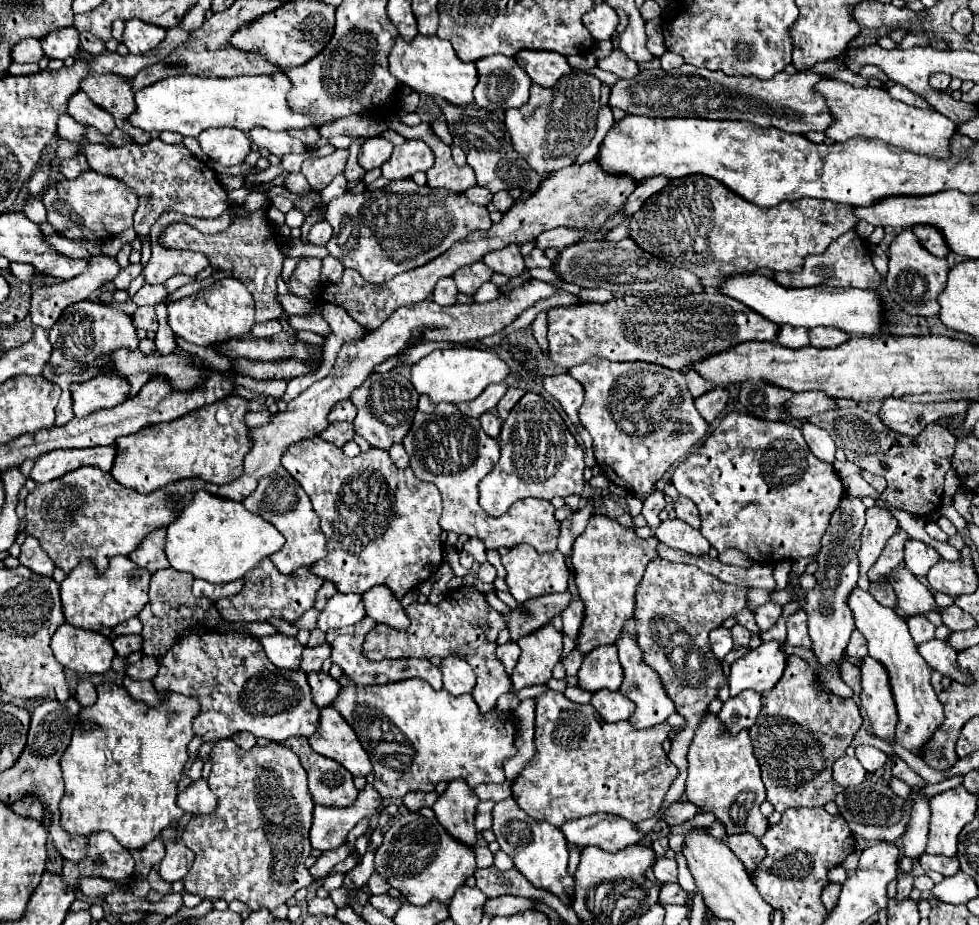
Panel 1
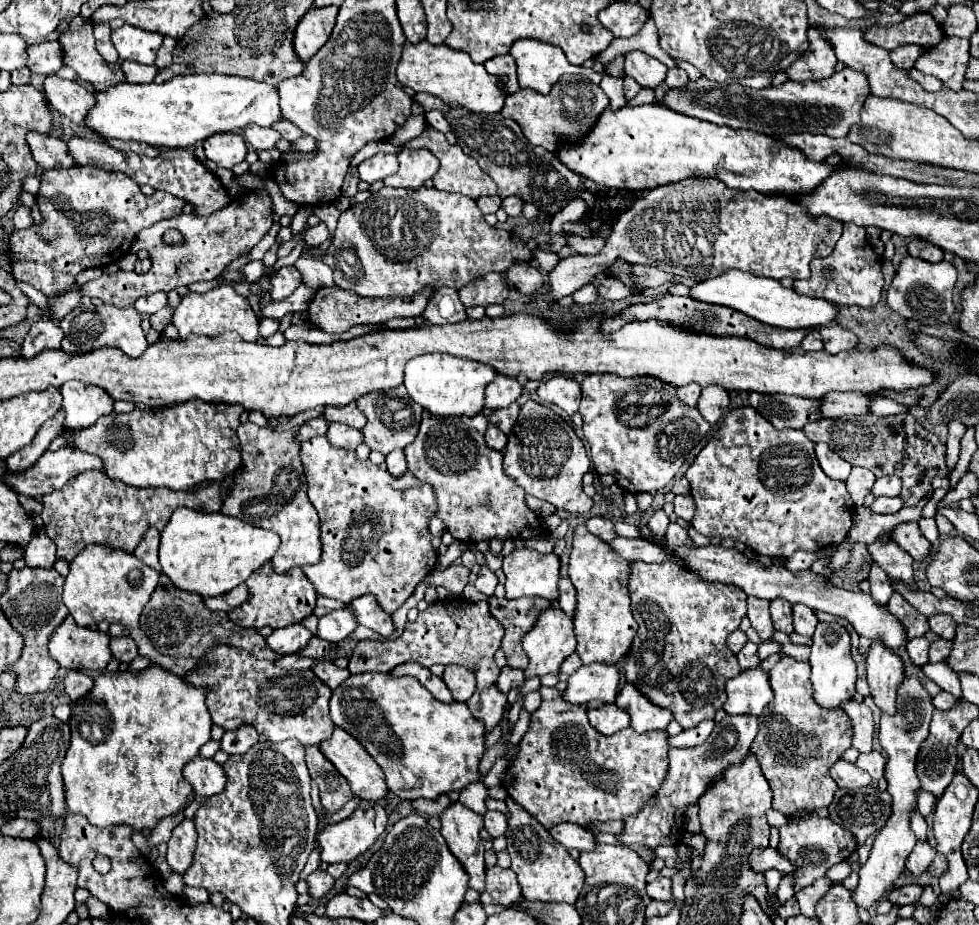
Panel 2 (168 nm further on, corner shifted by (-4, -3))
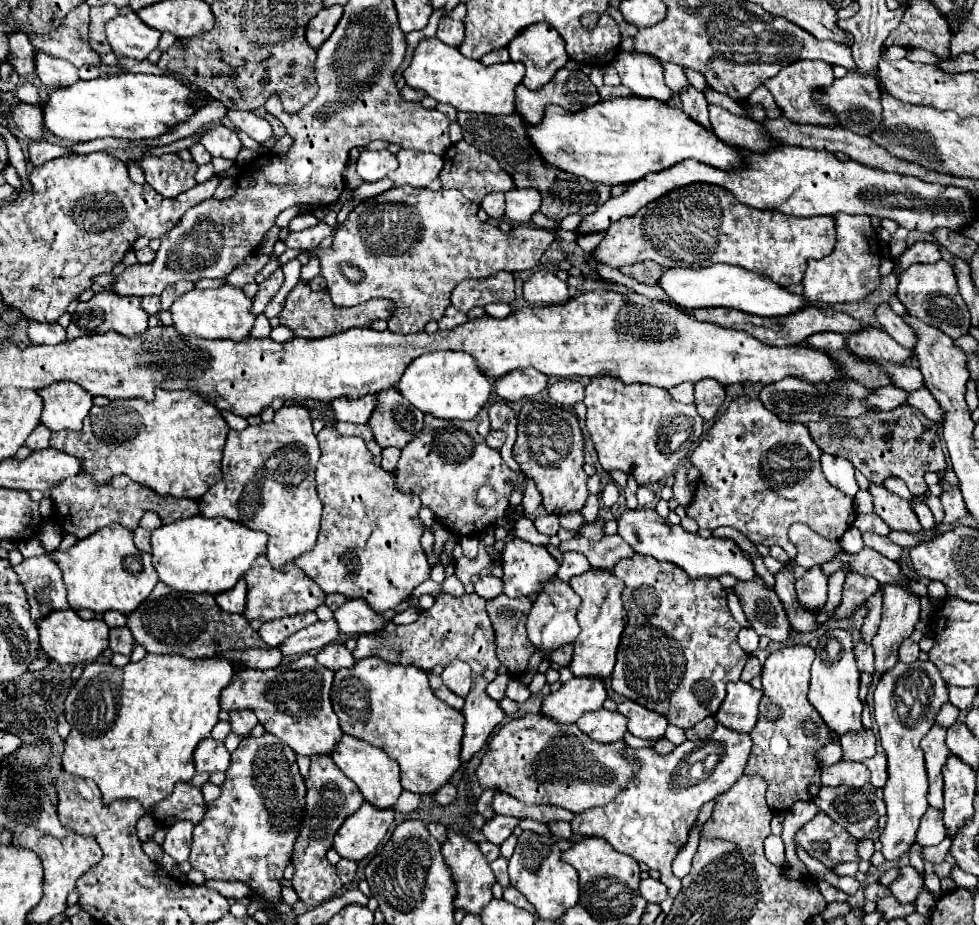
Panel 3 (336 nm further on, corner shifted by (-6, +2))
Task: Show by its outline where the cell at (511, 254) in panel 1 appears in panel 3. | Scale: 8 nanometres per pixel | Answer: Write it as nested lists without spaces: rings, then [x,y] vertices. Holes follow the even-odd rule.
[[[536,272],[526,284],[524,284],[524,298],[530,304],[566,304],[570,300],[568,284],[558,280],[552,272]]]

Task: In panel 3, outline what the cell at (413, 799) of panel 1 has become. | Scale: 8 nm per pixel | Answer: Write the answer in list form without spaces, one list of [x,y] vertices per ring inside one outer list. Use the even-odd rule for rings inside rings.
[[[446,784],[444,788],[440,788],[440,790],[436,792],[434,798],[436,798],[438,804],[450,804],[450,802],[456,800],[456,788],[454,788],[452,784]]]

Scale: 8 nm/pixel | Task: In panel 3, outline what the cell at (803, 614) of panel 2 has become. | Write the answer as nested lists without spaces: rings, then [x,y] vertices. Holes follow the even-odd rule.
[[[820,566],[810,568],[800,580],[796,580],[796,592],[800,604],[808,610],[820,610],[826,604],[828,592],[828,576],[822,572]]]

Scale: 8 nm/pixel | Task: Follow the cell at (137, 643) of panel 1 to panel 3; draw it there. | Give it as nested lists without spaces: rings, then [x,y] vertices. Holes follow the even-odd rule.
[[[122,626],[122,628],[110,628],[110,648],[114,652],[130,656],[132,646],[134,646],[134,638],[132,638],[132,632],[126,626]]]

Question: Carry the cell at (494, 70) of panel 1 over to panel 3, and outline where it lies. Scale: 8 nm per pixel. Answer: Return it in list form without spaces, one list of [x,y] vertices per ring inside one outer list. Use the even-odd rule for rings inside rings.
[[[506,48],[492,50],[492,52],[488,52],[486,56],[480,58],[480,62],[482,62],[484,66],[492,66],[492,64],[498,64],[498,62],[508,62],[508,60],[510,60],[510,56],[508,56],[508,50],[506,50]]]

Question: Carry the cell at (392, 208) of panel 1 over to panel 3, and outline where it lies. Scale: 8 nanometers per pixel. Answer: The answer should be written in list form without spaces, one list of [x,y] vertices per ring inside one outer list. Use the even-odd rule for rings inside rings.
[[[400,186],[400,188],[392,188],[384,194],[378,194],[376,198],[368,198],[364,200],[360,206],[356,206],[356,210],[350,212],[350,216],[336,228],[334,232],[334,242],[330,248],[318,248],[314,252],[300,252],[296,258],[300,260],[300,264],[308,264],[310,260],[310,254],[316,256],[320,260],[320,276],[326,280],[326,290],[332,298],[332,304],[336,308],[350,308],[350,306],[356,306],[356,304],[362,304],[366,300],[372,300],[372,298],[386,298],[386,300],[392,300],[394,302],[394,312],[392,312],[392,318],[388,320],[388,330],[390,332],[400,332],[400,334],[416,334],[416,332],[422,332],[424,326],[428,322],[438,322],[442,316],[444,316],[444,310],[450,306],[450,294],[452,290],[462,282],[462,280],[468,280],[468,278],[476,278],[476,280],[482,280],[482,278],[490,278],[498,272],[522,272],[522,270],[530,270],[534,268],[538,262],[540,262],[540,256],[546,252],[546,248],[554,242],[554,234],[550,230],[542,230],[542,228],[532,228],[532,226],[516,226],[510,234],[504,234],[500,228],[496,226],[490,226],[486,222],[480,222],[478,216],[478,206],[472,204],[466,196],[462,196],[462,192],[456,192],[456,190],[438,190],[438,192],[432,192],[428,188],[412,188],[412,186]]]

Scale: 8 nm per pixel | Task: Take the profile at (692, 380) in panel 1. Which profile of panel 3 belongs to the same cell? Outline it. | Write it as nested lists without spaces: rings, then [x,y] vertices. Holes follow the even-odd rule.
[[[682,382],[682,384],[674,386],[674,388],[668,388],[668,394],[670,394],[676,402],[692,404],[692,388],[694,388],[692,382]]]

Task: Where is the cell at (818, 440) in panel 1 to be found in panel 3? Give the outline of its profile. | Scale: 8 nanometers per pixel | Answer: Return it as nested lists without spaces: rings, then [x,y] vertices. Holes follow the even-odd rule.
[[[824,452],[822,454],[822,470],[824,470],[826,480],[834,488],[838,488],[840,492],[844,492],[844,494],[854,498],[856,492],[860,490],[858,484],[856,484],[856,478],[854,478],[854,468],[852,468],[852,464],[848,460]]]

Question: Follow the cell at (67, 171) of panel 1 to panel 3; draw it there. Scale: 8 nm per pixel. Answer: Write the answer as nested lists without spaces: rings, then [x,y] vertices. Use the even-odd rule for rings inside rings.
[[[12,104],[8,116],[12,118],[14,126],[28,136],[30,140],[40,142],[44,136],[44,128],[40,128],[40,106],[32,104]]]

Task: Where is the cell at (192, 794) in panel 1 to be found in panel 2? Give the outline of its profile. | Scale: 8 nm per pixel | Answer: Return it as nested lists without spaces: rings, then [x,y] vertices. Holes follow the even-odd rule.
[[[194,757],[194,761],[184,767],[184,779],[192,785],[194,799],[210,799],[222,793],[222,789],[226,787],[226,775],[214,759]]]

